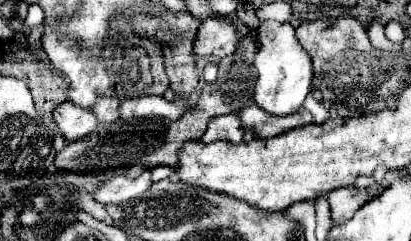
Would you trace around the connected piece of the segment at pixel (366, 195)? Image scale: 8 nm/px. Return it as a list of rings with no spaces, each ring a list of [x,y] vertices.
[[[374,184],[368,190],[358,190],[354,186],[346,186],[346,188],[336,188],[328,194],[328,202],[330,202],[330,212],[332,212],[332,220],[336,224],[344,224],[344,220],[350,220],[354,216],[354,212],[366,204],[368,200],[372,200],[378,192],[382,192],[386,188],[386,184]]]

